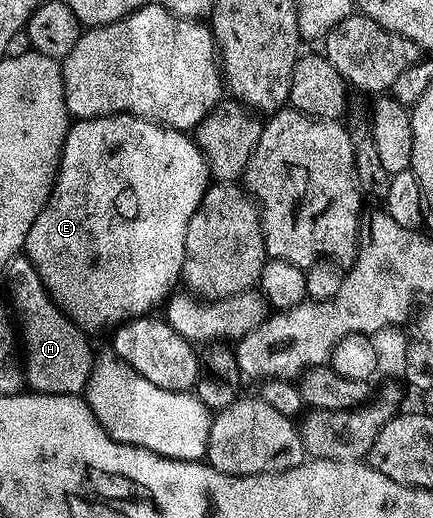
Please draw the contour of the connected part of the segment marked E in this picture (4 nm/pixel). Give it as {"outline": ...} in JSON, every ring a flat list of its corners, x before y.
{"outline":[[98,116,88,120,75,120,67,129,63,156,59,160,59,172,55,175,55,185,51,191,49,202,37,214,37,222,29,230,29,238,25,238,23,252,31,265,37,270,48,294,55,300,55,305,69,317,78,328,88,334,94,334,98,328,114,329,127,320,136,320,139,316,146,316,155,307,162,305,168,295,169,286,183,274,185,262,185,234,189,226,189,218,197,214,197,206,201,206,201,198,207,193,212,183,211,167,202,149,195,143,187,132,179,132,176,128,166,128,163,124,155,124,140,116]]}

